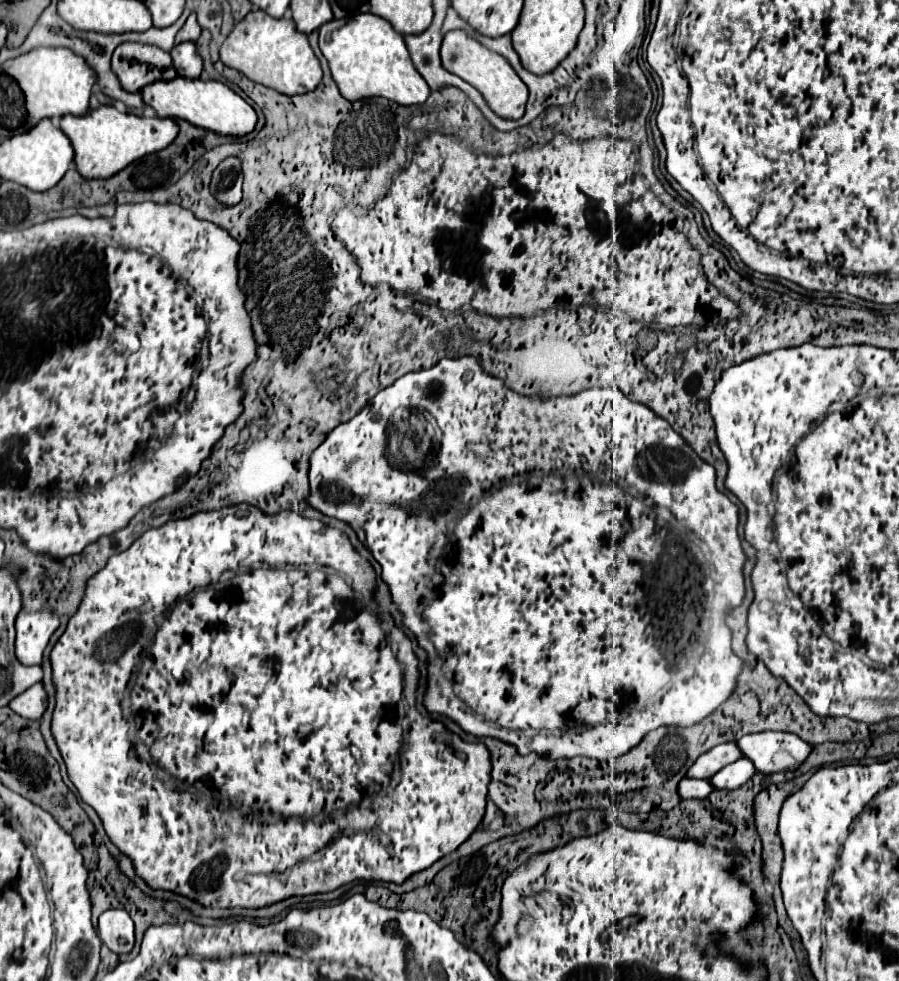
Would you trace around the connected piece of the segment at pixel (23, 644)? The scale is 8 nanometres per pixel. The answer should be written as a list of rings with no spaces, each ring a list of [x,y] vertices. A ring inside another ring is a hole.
[[[21,612],[15,620],[15,656],[21,664],[33,666],[41,664],[43,650],[57,630],[59,620],[55,614]]]

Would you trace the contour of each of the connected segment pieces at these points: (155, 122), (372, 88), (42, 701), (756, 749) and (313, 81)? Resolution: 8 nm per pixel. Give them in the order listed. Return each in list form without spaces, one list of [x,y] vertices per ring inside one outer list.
[[[99,106],[83,116],[63,116],[61,130],[69,138],[75,152],[75,168],[85,178],[109,178],[129,166],[133,160],[167,148],[179,128],[171,118],[143,118],[123,114],[113,106]]]
[[[357,14],[331,20],[319,28],[319,48],[329,62],[331,76],[345,100],[383,96],[403,106],[423,104],[431,94],[423,76],[415,70],[403,36],[375,14]]]
[[[35,684],[27,688],[21,696],[15,696],[9,702],[9,708],[27,720],[39,720],[47,708],[47,694],[43,690],[43,684]]]
[[[757,732],[739,738],[737,742],[743,758],[751,760],[761,774],[795,770],[811,752],[811,746],[789,732]]]
[[[263,10],[249,12],[233,26],[219,48],[219,58],[225,66],[239,70],[249,80],[287,96],[311,92],[321,82],[321,66],[309,46],[307,36],[295,30],[291,18],[271,18]]]

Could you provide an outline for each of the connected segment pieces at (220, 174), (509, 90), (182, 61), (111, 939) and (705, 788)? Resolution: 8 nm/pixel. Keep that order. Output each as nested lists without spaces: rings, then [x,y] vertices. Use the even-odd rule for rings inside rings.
[[[225,158],[211,176],[211,194],[223,204],[223,206],[235,206],[241,202],[241,166],[237,158]]]
[[[451,30],[443,36],[441,42],[441,64],[445,70],[457,74],[465,82],[469,82],[473,88],[477,88],[485,102],[491,106],[495,114],[501,118],[517,120],[525,114],[525,102],[527,102],[527,86],[519,80],[515,70],[507,64],[507,60],[483,46],[479,46],[477,40],[469,38],[463,30]]]
[[[195,42],[177,44],[169,54],[173,58],[173,66],[175,66],[175,70],[177,70],[179,76],[199,78],[199,74],[203,70],[203,62],[201,62],[201,56],[197,54]]]
[[[105,910],[99,916],[99,938],[115,954],[127,954],[133,948],[133,920],[125,910]]]
[[[683,778],[677,786],[677,794],[681,800],[687,798],[707,798],[713,792],[713,788],[707,784],[707,780],[691,780]]]

